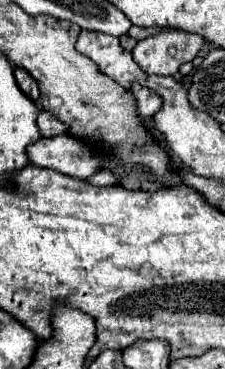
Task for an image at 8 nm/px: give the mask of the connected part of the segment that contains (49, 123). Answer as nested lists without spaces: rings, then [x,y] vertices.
[[[47,111],[39,113],[37,125],[41,129],[41,135],[45,135],[45,137],[55,137],[55,135],[67,131],[67,125],[63,125],[63,121],[59,121],[53,113],[47,113]]]

